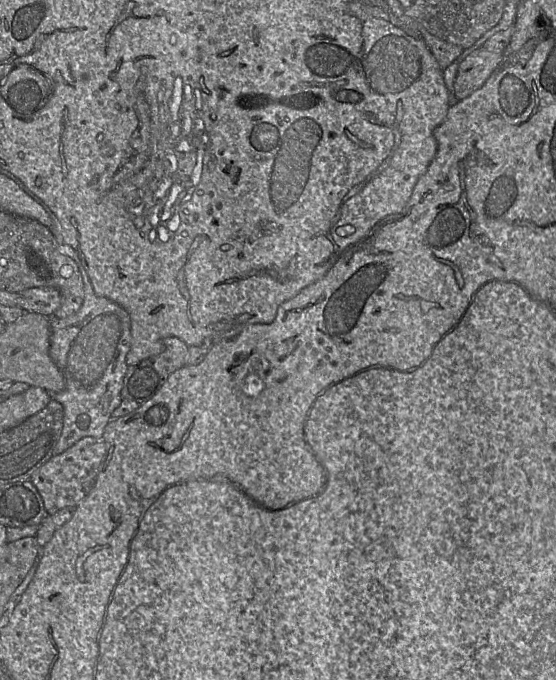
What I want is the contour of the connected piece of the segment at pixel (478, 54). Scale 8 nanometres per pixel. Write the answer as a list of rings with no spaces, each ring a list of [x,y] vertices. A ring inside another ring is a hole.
[[[478,48],[459,65],[454,81],[454,95],[458,101],[481,88],[503,60],[503,52]]]

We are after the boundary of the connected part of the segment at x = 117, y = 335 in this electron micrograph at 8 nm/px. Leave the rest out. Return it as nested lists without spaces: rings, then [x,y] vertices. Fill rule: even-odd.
[[[54,235],[59,252],[70,257],[77,265],[84,287],[80,309],[66,318],[49,317],[49,354],[65,379],[65,388],[50,393],[64,408],[61,436],[53,455],[59,455],[84,437],[102,438],[112,412],[122,401],[121,391],[128,368],[127,354],[132,343],[131,321],[128,312],[116,302],[97,296],[76,251],[60,236]]]

